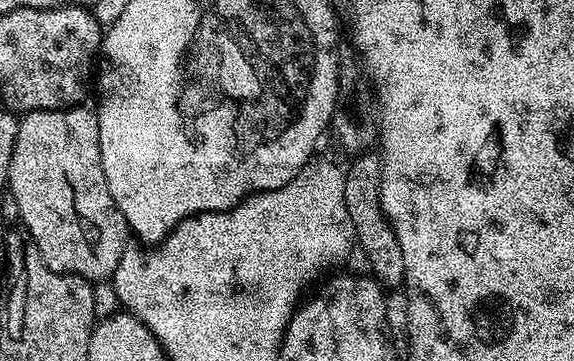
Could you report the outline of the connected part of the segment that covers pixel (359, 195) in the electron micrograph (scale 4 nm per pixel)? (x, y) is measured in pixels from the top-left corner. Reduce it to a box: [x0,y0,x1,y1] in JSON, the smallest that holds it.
[344,154,407,286]

